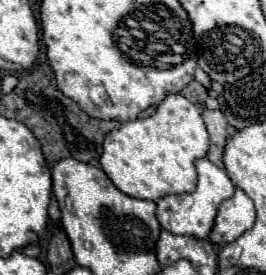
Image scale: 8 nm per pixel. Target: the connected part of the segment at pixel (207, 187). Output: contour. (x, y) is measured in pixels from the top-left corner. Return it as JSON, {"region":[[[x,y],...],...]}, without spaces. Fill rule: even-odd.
{"region":[[[201,157],[195,161],[197,173],[199,173],[199,181],[197,181],[197,189],[193,193],[181,193],[181,195],[165,195],[161,199],[157,199],[157,221],[161,223],[161,227],[173,235],[191,235],[197,239],[207,239],[215,215],[217,215],[217,207],[229,199],[235,191],[233,181],[229,179],[229,175],[225,173],[225,169],[213,165],[207,157]]]}

